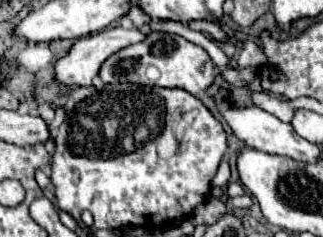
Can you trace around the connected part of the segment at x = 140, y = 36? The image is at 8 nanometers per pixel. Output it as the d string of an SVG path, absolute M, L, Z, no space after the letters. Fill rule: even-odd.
M110 27L110 29L104 29L100 33L92 33L88 37L82 37L82 39L78 39L72 45L72 49L70 49L70 53L66 57L62 57L62 59L56 61L56 79L60 83L64 83L64 85L92 85L92 77L98 75L102 63L110 55L114 55L116 51L120 51L120 49L124 49L128 45L140 43L144 39L146 39L146 33L142 33L138 29L126 31L122 27Z

